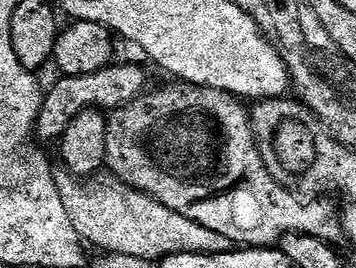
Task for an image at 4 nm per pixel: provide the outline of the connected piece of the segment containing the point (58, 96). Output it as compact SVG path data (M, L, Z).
M113 62L108 67L98 70L94 74L81 76L60 76L52 89L43 93L40 101L40 113L36 119L35 135L44 140L59 141L64 135L66 126L78 118L78 114L87 108L101 110L115 110L123 108L125 104L135 100L145 91L148 76L136 64L119 64Z

